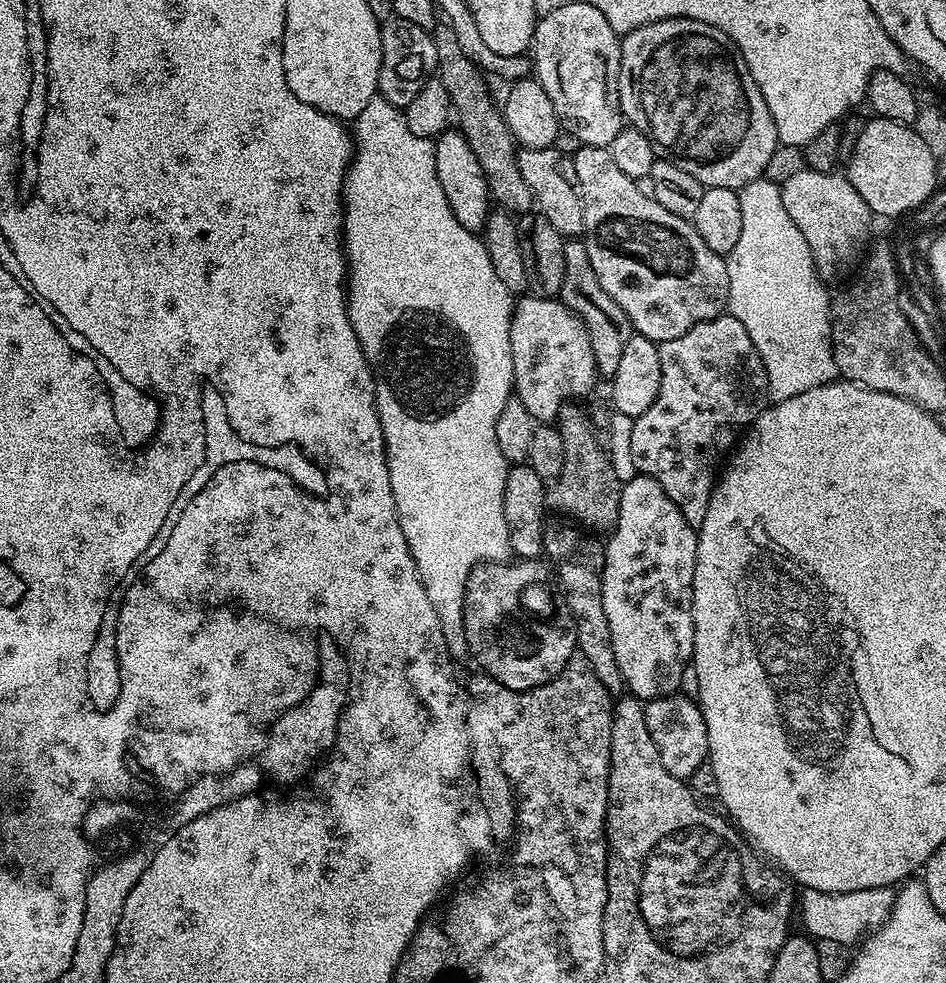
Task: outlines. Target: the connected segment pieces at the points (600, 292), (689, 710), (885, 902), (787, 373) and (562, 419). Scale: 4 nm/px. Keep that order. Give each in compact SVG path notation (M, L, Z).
M565 239L564 253L566 254L566 275L562 277L562 290L558 299L579 318L582 326L586 326L590 350L594 352L596 371L601 377L610 378L618 370L622 349L634 334L632 323L626 318L622 306L618 306L618 302L614 302L610 294L606 294L602 282L598 282L598 274L594 274L594 265L590 262L590 254L586 250L583 239Z
M673 694L657 700L649 700L644 704L646 714L646 730L650 730L650 738L654 738L654 746L658 749L658 758L662 758L662 766L666 766L674 778L687 781L698 766L708 759L708 735L706 722L700 712L699 703L691 695Z
M804 888L798 896L798 920L804 923L803 931L817 941L829 940L832 944L852 944L863 941L873 930L883 924L890 914L894 892L892 888L850 890L846 894L823 892Z
M761 178L751 180L749 184L739 189L742 202L742 235L734 250L729 252L727 311L742 326L746 326L746 334L750 334L750 342L758 350L762 358L762 366L766 366L768 379L768 394L773 401L794 398L794 394L802 394L806 390L814 390L814 386L829 384L837 379L838 373L834 354L832 353L832 310L830 307L830 292L827 292L825 281L816 272L811 250L796 250L794 254L782 254L772 248L772 200L781 194L781 185L773 180Z
M569 402L560 409L558 429L565 450L561 473L551 481L544 493L544 503L561 517L575 522L592 534L611 533L618 522L618 506L622 502L622 482L614 474L605 445L592 433L592 420L579 408L579 403Z

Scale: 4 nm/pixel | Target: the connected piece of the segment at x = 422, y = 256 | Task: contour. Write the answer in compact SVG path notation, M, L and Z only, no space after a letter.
M377 94L370 102L367 102L366 108L354 119L354 155L352 163L348 165L348 174L344 177L344 254L347 263L350 265L350 279L346 284L346 295L348 298L348 317L354 326L354 334L358 334L358 342L362 346L362 350L366 354L366 362L372 371L372 377L376 383L376 409L378 410L378 418L382 426L382 434L384 435L384 447L388 453L388 470L390 472L390 490L394 490L394 506L398 513L398 522L402 526L402 534L406 536L406 542L410 546L410 554L414 558L414 566L420 575L422 586L426 590L426 598L430 598L430 602L434 605L435 612L438 613L438 622L442 626L442 638L446 638L446 650L452 655L453 661L460 662L460 660L467 661L469 659L468 643L464 637L464 587L468 581L468 575L477 564L485 562L504 562L513 555L512 548L508 545L508 527L506 526L506 514L504 513L504 495L506 494L506 482L508 481L508 469L510 467L507 460L504 459L502 450L498 450L498 438L496 437L496 423L498 422L498 414L502 414L502 406L510 399L513 393L514 385L512 379L514 378L514 358L510 350L510 322L512 321L512 310L514 307L514 295L506 288L504 282L494 274L494 265L490 262L490 254L487 253L487 246L484 244L483 239L477 233L466 230L466 226L462 226L462 222L458 222L458 218L454 218L454 214L450 210L450 202L446 202L446 194L442 190L442 182L438 182L438 170L434 166L434 150L436 149L435 143L426 138L418 138L418 134L412 133L406 127L406 118L403 111L396 108L391 102L384 100L384 97Z

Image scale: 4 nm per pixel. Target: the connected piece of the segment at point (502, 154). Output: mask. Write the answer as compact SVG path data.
M444 22L435 29L434 39L437 48L435 71L438 79L450 90L450 102L458 130L470 142L470 150L474 150L482 170L488 175L488 190L491 199L501 209L511 214L523 214L533 211L534 197L530 186L526 186L526 178L518 170L516 154L518 145L504 121L504 113L492 101L488 93L488 84L484 81L485 73L478 67L476 61L470 59L458 46L458 38L454 30Z

